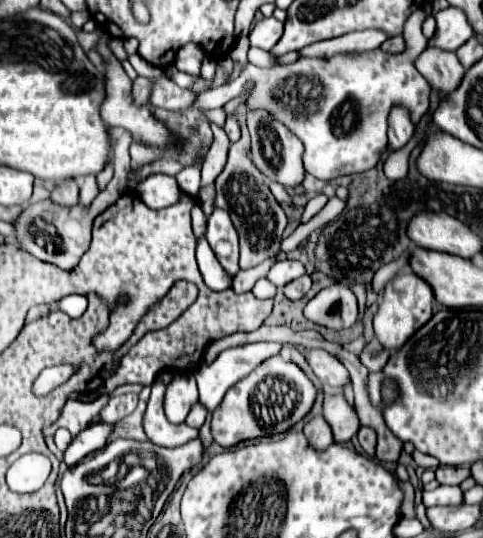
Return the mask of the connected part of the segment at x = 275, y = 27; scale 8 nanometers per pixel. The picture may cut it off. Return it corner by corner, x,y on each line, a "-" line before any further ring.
268,17
268,19
262,19
258,21
252,31
250,31
250,45
252,47
260,47
260,49
266,49
270,51
282,37
282,23
276,21
274,17

